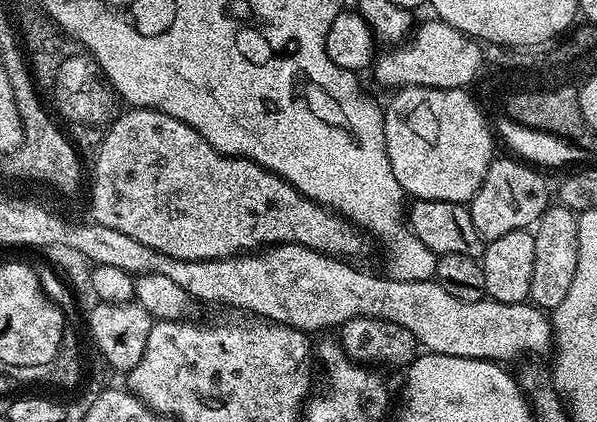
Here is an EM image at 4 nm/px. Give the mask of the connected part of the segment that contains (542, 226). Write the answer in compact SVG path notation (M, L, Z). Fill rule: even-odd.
M550 205L532 228L535 241L535 269L531 272L529 299L534 307L552 309L567 297L571 280L575 278L575 265L579 265L579 225L577 215L569 207Z

